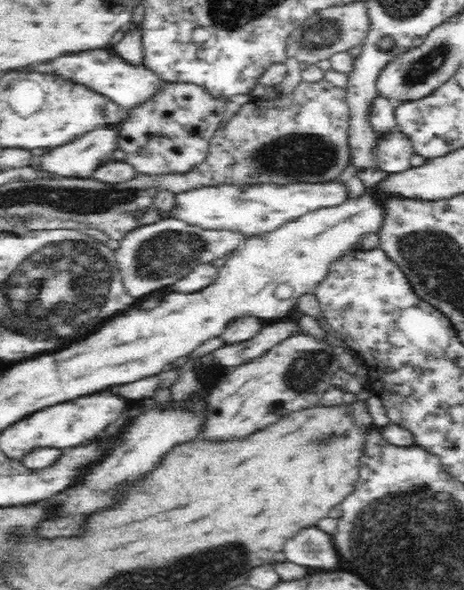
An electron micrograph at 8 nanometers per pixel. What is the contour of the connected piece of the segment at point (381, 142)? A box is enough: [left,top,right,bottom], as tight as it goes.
[376,129,414,173]

